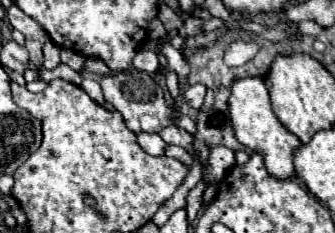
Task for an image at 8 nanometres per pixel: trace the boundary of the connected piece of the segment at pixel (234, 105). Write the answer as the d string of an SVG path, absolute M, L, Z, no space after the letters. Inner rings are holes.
M239 78L233 82L231 96L229 96L229 116L231 116L233 130L235 130L235 138L243 146L247 146L263 156L269 174L273 174L277 178L291 178L295 174L293 150L301 142L273 114L271 102L269 102L269 92L267 92L263 78Z

